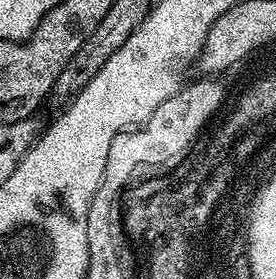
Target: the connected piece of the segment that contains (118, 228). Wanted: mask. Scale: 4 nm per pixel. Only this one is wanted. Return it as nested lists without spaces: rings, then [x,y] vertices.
[[[201,77],[198,83],[182,86],[176,91],[151,117],[140,127],[134,127],[127,131],[120,131],[111,141],[111,149],[107,153],[107,165],[101,178],[99,189],[95,189],[95,197],[91,197],[91,205],[87,209],[87,241],[93,239],[93,243],[121,243],[121,234],[125,231],[122,226],[122,194],[134,182],[133,179],[140,171],[148,167],[174,168],[188,153],[190,147],[204,132],[205,124],[210,122],[218,114],[218,108],[222,106],[225,91],[217,84],[218,80],[213,77]]]

